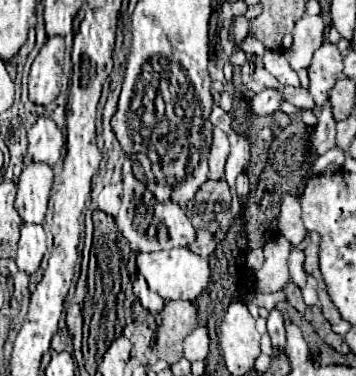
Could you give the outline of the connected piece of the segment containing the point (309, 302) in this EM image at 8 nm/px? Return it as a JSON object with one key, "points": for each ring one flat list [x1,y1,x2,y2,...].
{"points":[[307,275,307,285,303,289,303,299,305,299,307,307,313,307,313,305,319,303,317,301,317,283,315,283,315,279,311,279,311,275]]}

